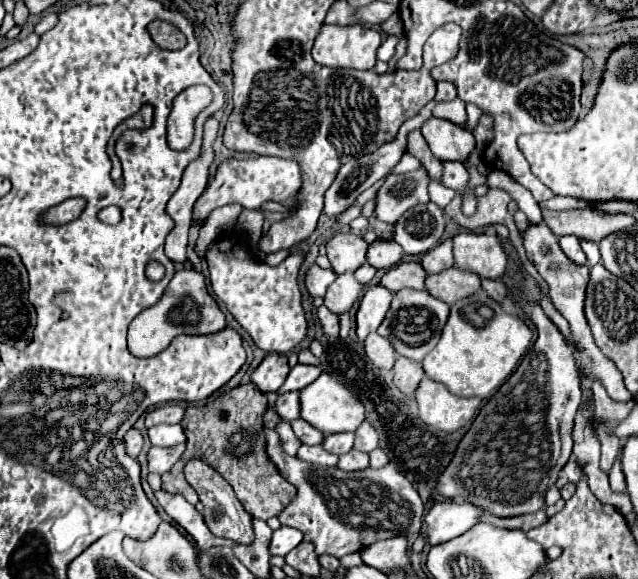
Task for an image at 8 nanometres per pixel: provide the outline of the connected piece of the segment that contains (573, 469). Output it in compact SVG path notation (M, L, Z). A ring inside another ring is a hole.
M571 455L568 463L563 468L563 473L565 472L565 476L568 478L569 482L577 483L583 476L583 470L577 461L575 460L575 456Z

